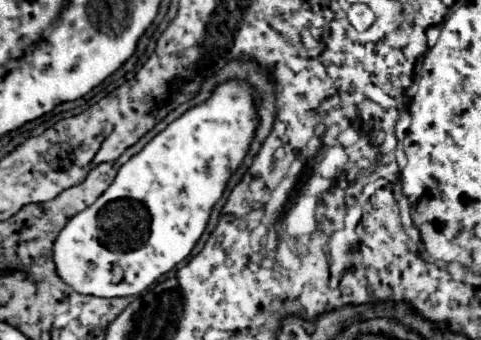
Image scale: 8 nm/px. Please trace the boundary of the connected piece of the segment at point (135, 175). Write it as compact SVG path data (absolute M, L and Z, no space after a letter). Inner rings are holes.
M229 78L225 84L213 88L209 100L191 108L159 132L139 154L119 168L113 184L97 198L97 202L79 212L61 230L53 248L59 276L79 294L101 298L135 296L183 262L201 238L211 210L223 196L229 178L249 152L259 126L259 108L261 100L255 88L241 78Z

